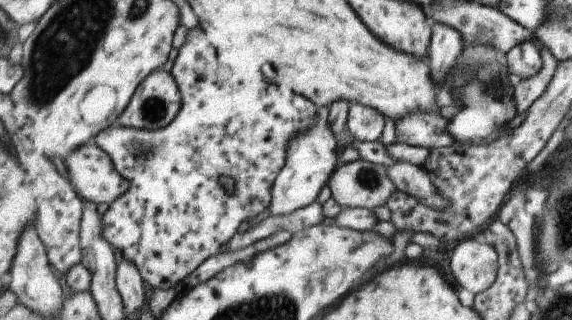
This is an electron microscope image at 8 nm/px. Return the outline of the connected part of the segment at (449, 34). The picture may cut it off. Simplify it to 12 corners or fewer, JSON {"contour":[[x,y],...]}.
{"contour":[[434,23],[431,67],[443,75],[464,52],[464,37],[456,27]]}

